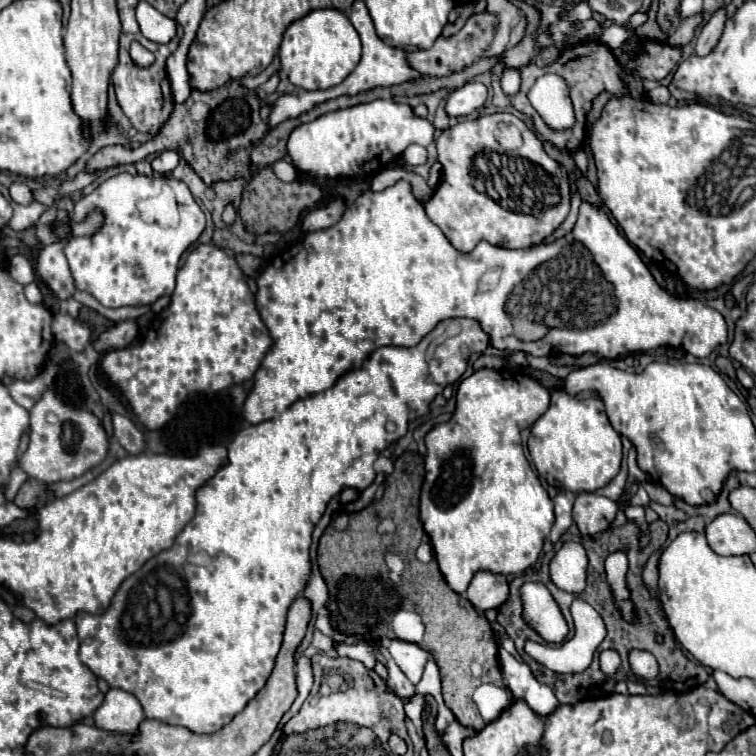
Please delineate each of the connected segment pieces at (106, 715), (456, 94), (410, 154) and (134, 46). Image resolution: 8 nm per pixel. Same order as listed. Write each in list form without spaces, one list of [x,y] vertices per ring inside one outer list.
[[[110,688],[94,712],[94,726],[114,734],[138,734],[142,720],[144,710],[138,698],[120,688]]]
[[[466,82],[462,88],[456,88],[450,92],[444,104],[444,112],[452,118],[458,116],[468,116],[474,110],[482,108],[486,102],[486,86],[478,82]]]
[[[410,144],[404,154],[402,154],[402,164],[406,166],[418,166],[418,164],[424,164],[428,158],[426,154],[426,148],[424,146],[418,146],[418,144]]]
[[[137,41],[132,42],[130,46],[130,56],[133,62],[142,68],[154,63],[155,61],[154,54],[149,50],[146,50]]]

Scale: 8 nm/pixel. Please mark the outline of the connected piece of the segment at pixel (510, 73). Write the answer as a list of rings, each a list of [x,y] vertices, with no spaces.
[[[506,68],[504,76],[502,76],[502,88],[504,88],[504,94],[508,94],[508,96],[518,92],[518,88],[520,88],[520,72],[516,68]]]

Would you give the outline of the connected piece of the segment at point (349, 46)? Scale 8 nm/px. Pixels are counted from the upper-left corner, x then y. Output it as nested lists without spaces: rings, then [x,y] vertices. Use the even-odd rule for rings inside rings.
[[[314,10],[308,16],[292,22],[284,34],[284,40],[279,48],[279,57],[282,68],[288,72],[288,80],[304,90],[326,90],[340,84],[360,62],[360,38],[354,26],[350,24],[348,16],[340,10]]]

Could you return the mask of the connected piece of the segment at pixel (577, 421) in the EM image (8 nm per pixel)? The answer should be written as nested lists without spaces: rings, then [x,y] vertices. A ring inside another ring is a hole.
[[[564,390],[550,392],[550,408],[532,424],[528,438],[530,458],[538,474],[554,488],[568,492],[596,492],[620,470],[622,442],[612,428],[598,396],[572,396]]]

